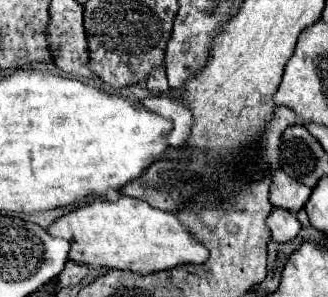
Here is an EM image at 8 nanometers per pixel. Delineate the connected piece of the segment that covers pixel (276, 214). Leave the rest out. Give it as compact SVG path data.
M273 208L267 218L267 228L271 230L271 238L275 242L289 242L297 236L301 224L293 212L283 208Z

